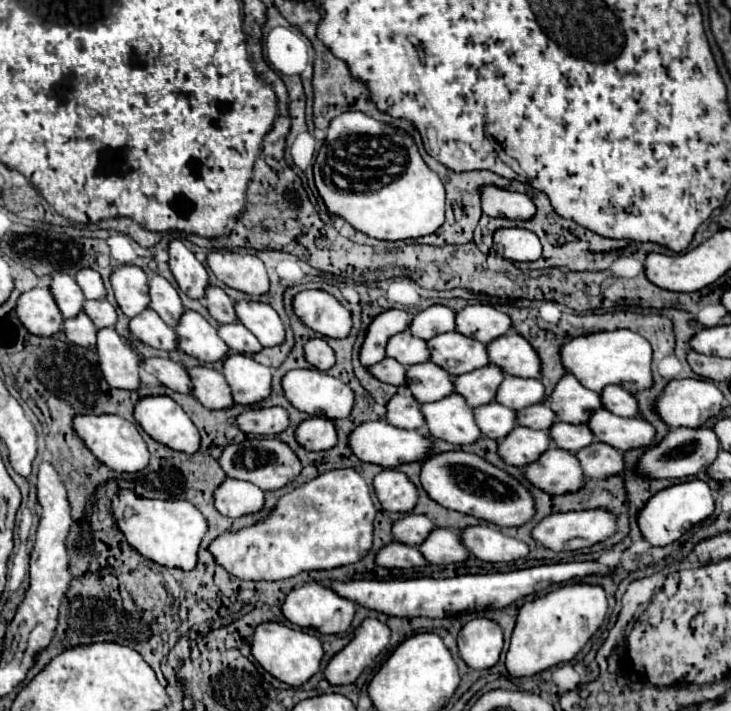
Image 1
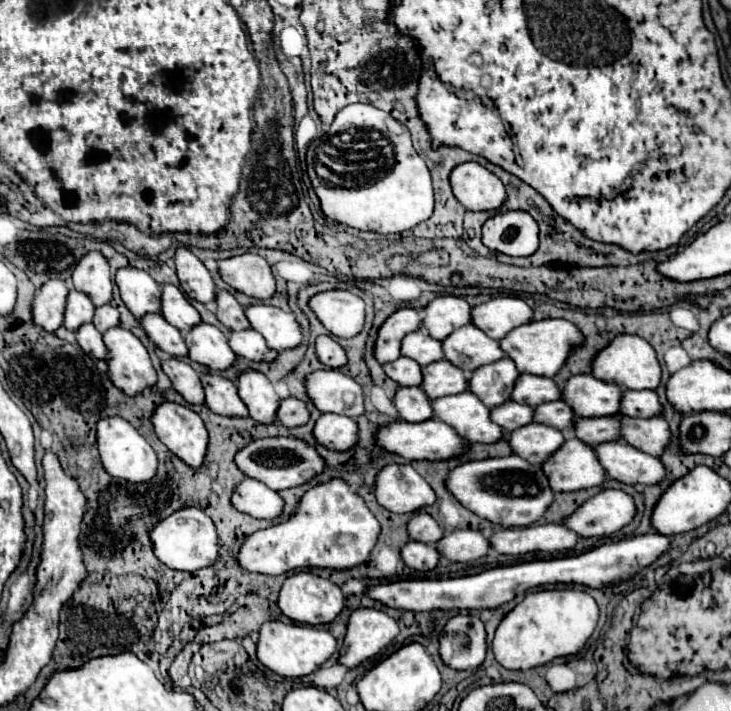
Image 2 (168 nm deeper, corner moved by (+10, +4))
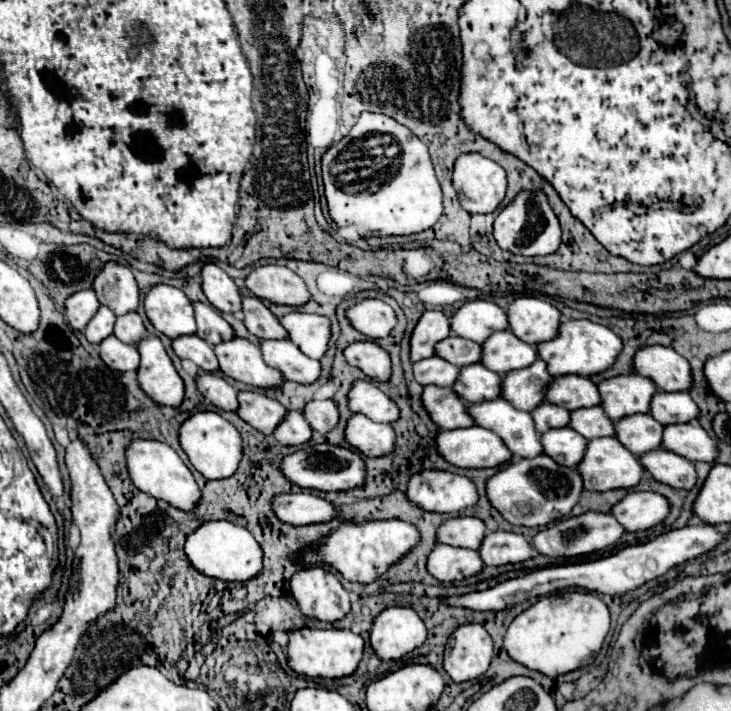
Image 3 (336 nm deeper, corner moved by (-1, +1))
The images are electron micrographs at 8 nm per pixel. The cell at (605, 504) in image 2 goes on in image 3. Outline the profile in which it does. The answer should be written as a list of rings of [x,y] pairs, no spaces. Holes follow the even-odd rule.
[[[632,492],[612,508],[612,514],[628,532],[638,532],[660,524],[670,514],[670,508],[670,500],[662,494]]]

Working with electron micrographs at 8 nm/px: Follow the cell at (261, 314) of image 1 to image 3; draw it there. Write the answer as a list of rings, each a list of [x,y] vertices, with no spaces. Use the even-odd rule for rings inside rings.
[[[288,314],[280,318],[282,326],[288,330],[288,338],[300,346],[300,350],[314,360],[320,360],[328,350],[328,340],[332,336],[332,326],[328,316],[320,314]]]

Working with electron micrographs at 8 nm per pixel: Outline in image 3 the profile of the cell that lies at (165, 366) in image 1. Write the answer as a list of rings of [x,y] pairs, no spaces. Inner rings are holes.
[[[202,374],[196,378],[200,392],[220,410],[236,412],[238,408],[238,390],[232,388],[224,378],[218,378],[216,374]]]

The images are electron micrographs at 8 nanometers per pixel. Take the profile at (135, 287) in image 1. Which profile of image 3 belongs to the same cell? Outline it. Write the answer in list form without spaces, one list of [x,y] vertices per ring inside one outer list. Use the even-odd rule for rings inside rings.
[[[158,284],[146,292],[146,314],[154,328],[168,338],[196,334],[192,302],[188,296],[168,284]]]

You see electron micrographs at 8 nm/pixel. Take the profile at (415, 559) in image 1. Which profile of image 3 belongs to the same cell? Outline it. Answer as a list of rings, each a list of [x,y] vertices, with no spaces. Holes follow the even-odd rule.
[[[436,544],[436,548],[428,556],[428,572],[440,582],[458,582],[468,576],[480,574],[482,568],[484,562],[478,550]]]

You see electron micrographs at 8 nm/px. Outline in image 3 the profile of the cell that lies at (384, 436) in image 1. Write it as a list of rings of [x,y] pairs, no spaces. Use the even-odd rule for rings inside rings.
[[[480,426],[442,430],[436,436],[436,444],[438,452],[458,468],[496,468],[514,460],[504,440]]]

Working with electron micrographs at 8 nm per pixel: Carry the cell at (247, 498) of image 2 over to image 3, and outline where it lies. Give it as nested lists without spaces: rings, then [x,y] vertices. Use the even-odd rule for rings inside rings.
[[[308,492],[300,494],[278,494],[272,500],[272,508],[282,522],[300,526],[314,522],[330,522],[340,516],[338,508],[320,496]]]

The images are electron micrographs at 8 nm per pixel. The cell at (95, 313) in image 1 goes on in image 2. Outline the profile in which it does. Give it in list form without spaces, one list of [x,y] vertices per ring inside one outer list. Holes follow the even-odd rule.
[[[101,305],[95,309],[95,315],[93,315],[93,325],[103,333],[107,331],[109,327],[117,327],[119,325],[119,313],[115,307],[111,305]]]

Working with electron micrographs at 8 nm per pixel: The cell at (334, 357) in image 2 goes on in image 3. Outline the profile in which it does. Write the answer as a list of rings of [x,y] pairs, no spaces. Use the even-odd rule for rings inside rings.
[[[354,342],[344,350],[346,362],[360,368],[376,382],[388,382],[392,376],[390,354],[376,342]]]

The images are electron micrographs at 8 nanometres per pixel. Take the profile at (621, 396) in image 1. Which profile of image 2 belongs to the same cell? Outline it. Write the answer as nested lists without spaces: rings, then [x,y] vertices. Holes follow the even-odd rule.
[[[625,389],[625,397],[621,397],[619,413],[627,417],[653,417],[661,413],[661,405],[655,391]]]

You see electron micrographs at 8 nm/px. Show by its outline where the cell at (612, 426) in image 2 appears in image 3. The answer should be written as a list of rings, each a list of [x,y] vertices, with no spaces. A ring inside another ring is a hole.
[[[652,414],[626,416],[616,422],[616,438],[636,456],[652,452],[662,446],[664,426]]]

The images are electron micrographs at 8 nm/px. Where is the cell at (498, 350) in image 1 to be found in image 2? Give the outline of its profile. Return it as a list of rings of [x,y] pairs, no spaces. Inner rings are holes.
[[[545,319],[545,321],[531,321],[525,325],[519,325],[517,329],[511,329],[499,341],[499,345],[501,349],[505,349],[505,355],[515,361],[519,373],[553,377],[563,367],[571,347],[581,341],[583,341],[583,335],[573,323],[565,319]]]

